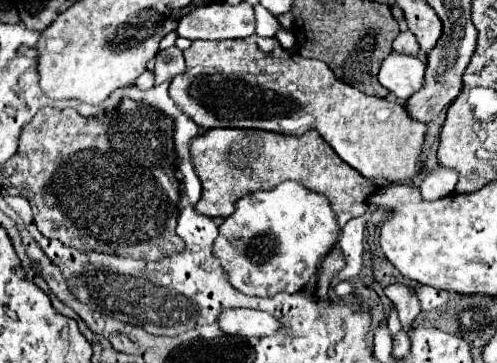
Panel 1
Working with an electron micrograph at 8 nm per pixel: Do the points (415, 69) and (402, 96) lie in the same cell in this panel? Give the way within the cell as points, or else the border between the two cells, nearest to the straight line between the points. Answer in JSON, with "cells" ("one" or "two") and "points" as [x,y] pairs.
{"cells":"one","points":[[401,79]]}

